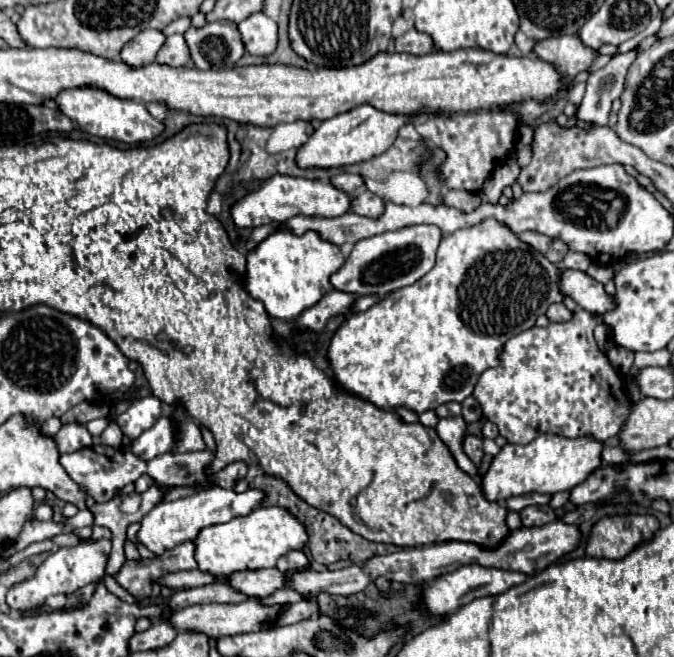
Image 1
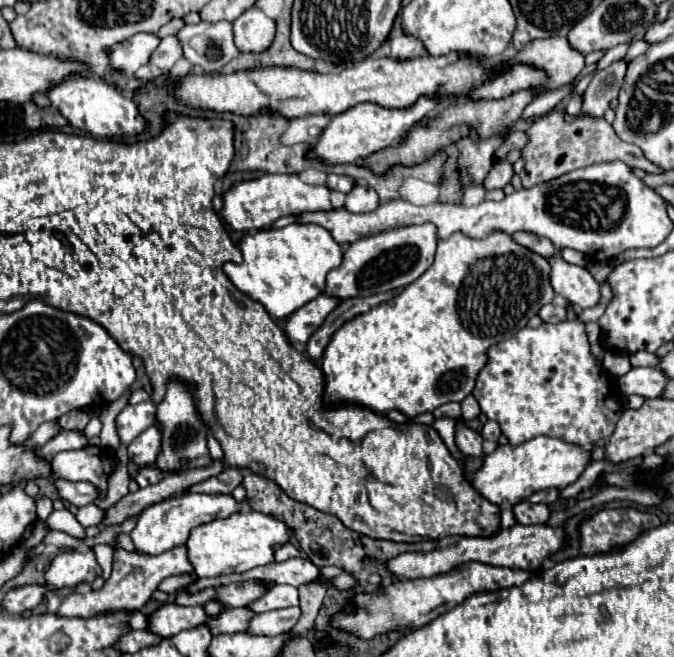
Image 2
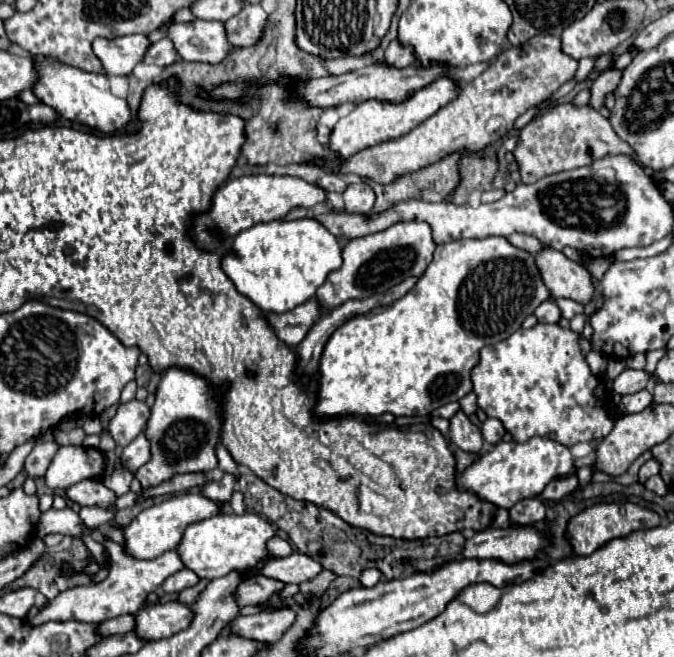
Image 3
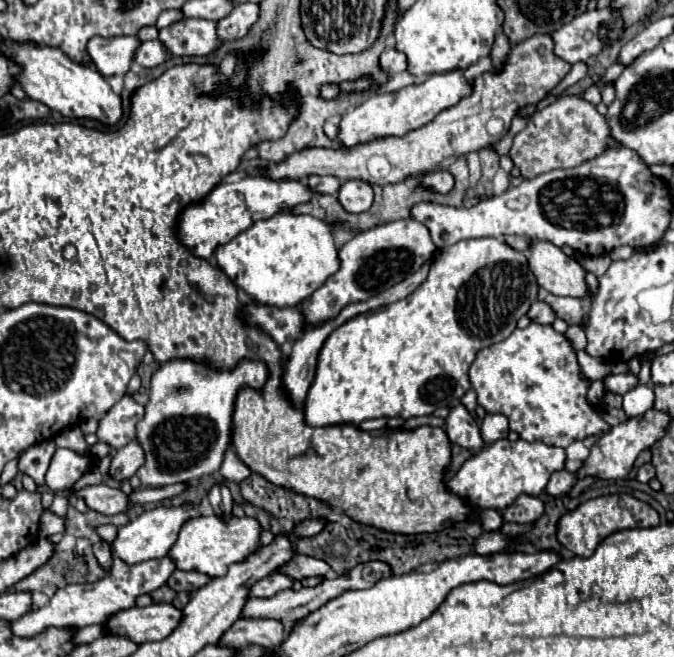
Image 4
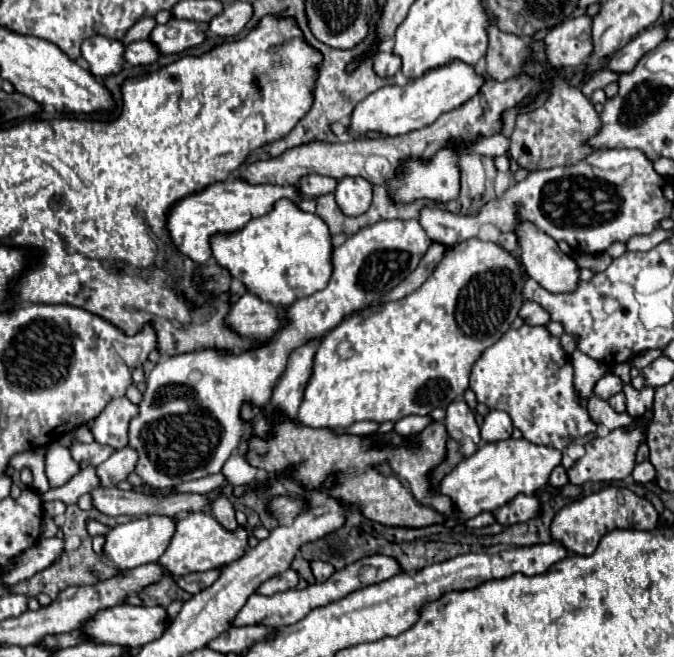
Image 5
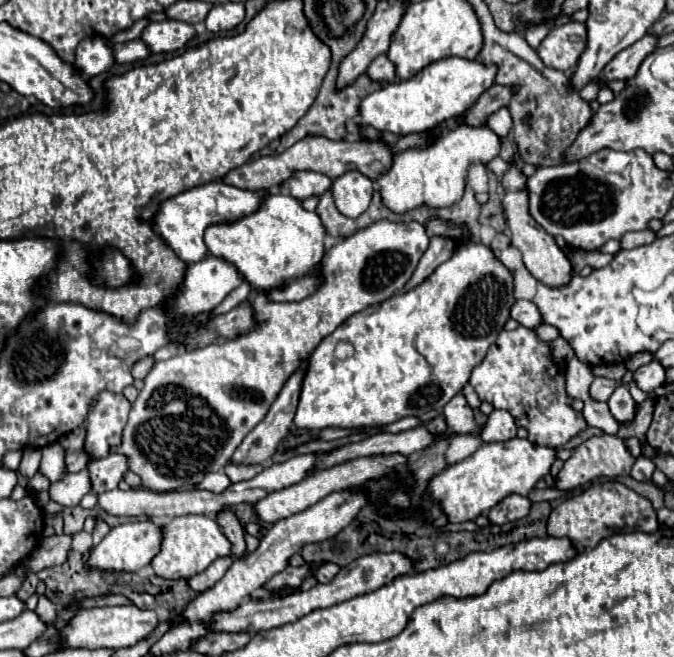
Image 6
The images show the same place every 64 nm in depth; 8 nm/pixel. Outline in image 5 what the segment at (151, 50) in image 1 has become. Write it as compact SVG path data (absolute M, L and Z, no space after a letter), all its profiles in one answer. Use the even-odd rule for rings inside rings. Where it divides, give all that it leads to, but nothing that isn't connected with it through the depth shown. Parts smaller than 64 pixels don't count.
M92 36L82 46L82 58L90 64L90 72L96 78L112 76L122 70L126 44L122 40L112 40L104 36Z

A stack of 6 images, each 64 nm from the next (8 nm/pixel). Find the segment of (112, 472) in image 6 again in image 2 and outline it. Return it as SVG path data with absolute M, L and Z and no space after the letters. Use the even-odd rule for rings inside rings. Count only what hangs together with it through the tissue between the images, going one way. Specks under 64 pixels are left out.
M158 424L150 426L148 430L144 430L128 446L128 456L132 458L132 462L152 464L160 454L162 454L162 430L160 430Z

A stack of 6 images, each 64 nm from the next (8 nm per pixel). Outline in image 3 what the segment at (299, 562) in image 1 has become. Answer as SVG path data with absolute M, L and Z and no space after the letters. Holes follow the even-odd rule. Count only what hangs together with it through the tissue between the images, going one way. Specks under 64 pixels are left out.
M276 536L276 538L272 538L272 542L268 542L268 552L270 552L270 558L278 560L278 558L286 558L286 556L294 554L294 548L286 540Z

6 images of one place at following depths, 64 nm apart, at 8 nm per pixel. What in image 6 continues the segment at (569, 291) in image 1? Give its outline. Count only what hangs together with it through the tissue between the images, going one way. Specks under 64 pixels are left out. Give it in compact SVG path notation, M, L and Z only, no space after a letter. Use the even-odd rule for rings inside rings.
M510 166L510 170L504 174L504 210L506 210L506 222L512 232L512 244L522 252L524 264L528 272L542 284L550 288L560 288L566 286L572 280L572 262L568 256L558 248L554 238L540 226L536 220L528 214L528 198L524 194L524 182L526 178L520 174L516 166Z

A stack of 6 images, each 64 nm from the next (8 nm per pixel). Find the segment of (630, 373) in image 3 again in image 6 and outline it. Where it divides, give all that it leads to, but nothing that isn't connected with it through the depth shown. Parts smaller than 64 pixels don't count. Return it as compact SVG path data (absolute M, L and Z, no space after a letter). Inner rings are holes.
M596 378L590 386L590 394L592 398L600 400L600 402L606 402L610 398L610 394L618 388L620 384L616 380L610 380L610 378Z

